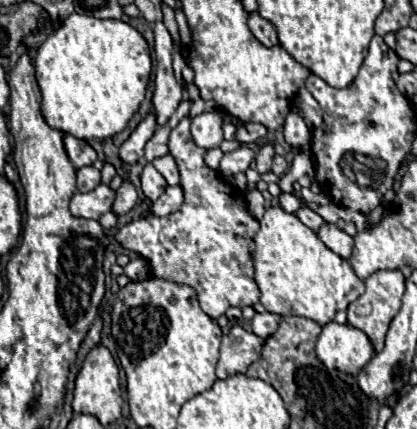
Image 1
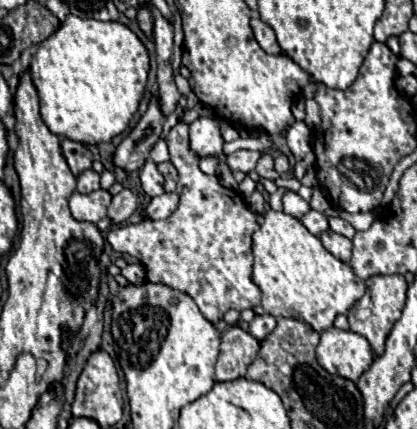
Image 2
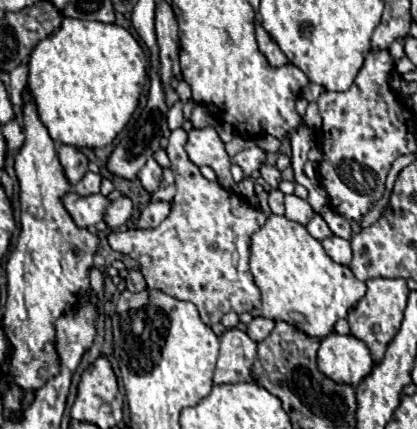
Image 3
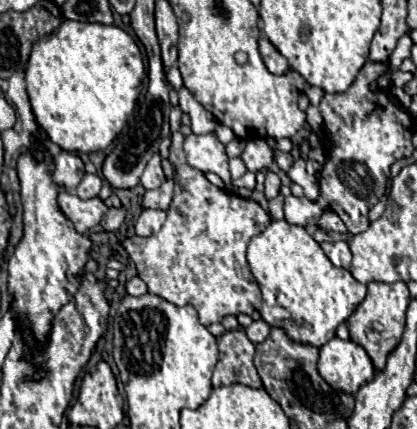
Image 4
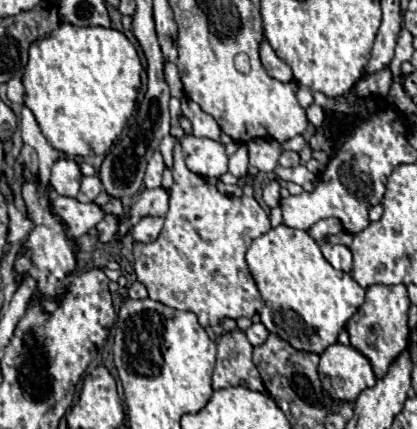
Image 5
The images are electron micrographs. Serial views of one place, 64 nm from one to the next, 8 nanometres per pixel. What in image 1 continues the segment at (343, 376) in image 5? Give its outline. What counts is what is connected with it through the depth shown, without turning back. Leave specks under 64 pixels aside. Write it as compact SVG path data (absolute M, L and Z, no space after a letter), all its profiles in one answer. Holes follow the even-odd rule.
M338 322L324 324L316 344L316 354L328 370L348 372L352 376L372 358L372 352L374 348L362 330Z

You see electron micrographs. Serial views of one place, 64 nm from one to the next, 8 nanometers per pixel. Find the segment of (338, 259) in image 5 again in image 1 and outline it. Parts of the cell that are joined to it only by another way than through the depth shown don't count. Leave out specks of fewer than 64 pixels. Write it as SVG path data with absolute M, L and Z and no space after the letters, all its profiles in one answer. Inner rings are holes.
M324 222L324 224L318 228L316 234L318 234L318 238L320 238L332 252L336 252L336 254L342 256L342 258L350 258L352 246L354 246L354 238L348 236L344 230L340 230L336 224Z

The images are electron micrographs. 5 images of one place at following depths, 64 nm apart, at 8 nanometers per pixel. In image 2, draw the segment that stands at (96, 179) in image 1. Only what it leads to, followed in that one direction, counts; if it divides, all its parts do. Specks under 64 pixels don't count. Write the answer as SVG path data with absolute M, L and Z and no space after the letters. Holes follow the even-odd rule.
M84 170L84 172L78 176L78 192L90 194L90 192L94 192L96 188L100 188L100 174L94 172L94 170Z

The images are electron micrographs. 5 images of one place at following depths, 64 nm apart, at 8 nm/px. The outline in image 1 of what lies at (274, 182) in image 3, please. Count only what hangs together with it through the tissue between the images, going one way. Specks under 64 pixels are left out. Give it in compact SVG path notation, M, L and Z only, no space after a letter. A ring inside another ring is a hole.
M270 142L260 144L260 148L258 148L258 152L256 152L256 170L258 170L260 174L270 172L272 158L274 158L274 146L272 146Z

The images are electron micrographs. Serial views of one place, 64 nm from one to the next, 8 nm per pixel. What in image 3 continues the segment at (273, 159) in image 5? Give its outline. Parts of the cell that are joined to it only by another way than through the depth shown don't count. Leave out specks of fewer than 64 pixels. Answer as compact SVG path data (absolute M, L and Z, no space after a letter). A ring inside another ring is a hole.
M246 148L246 150L240 150L236 156L230 158L232 164L242 168L244 177L250 177L252 172L256 172L264 160L266 160L266 152L260 148Z

